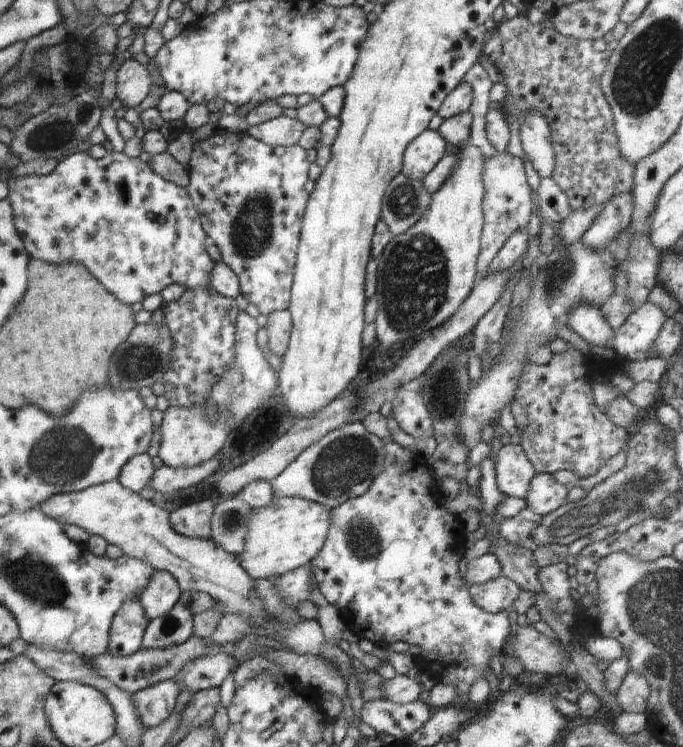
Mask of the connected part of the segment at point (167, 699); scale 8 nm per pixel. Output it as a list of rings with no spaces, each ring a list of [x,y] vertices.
[[[170,679],[131,694],[144,730],[160,726],[172,714],[179,693],[178,685]]]

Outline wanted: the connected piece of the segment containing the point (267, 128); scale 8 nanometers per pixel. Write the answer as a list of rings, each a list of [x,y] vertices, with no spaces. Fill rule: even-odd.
[[[282,114],[259,125],[249,126],[246,132],[264,144],[289,147],[297,144],[304,129],[298,119]]]

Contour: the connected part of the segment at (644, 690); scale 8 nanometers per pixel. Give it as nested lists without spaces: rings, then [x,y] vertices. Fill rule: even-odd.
[[[629,670],[615,692],[615,698],[622,712],[646,713],[649,694],[650,687],[646,677]]]

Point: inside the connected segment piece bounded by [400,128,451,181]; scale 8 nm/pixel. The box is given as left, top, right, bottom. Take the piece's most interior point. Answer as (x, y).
(422, 154)

